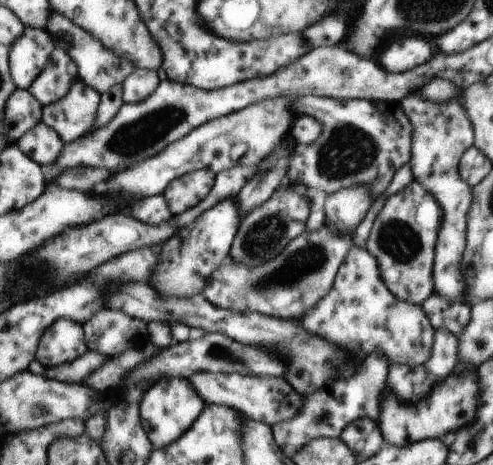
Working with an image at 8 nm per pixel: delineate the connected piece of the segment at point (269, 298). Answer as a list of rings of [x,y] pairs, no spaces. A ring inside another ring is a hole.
[[[326,225],[320,230],[306,230],[302,236],[290,241],[278,256],[258,268],[248,268],[238,262],[222,264],[210,274],[202,294],[220,308],[232,308],[238,312],[256,310],[268,316],[294,320],[304,316],[308,308],[330,292],[352,244],[350,234],[334,232]]]

